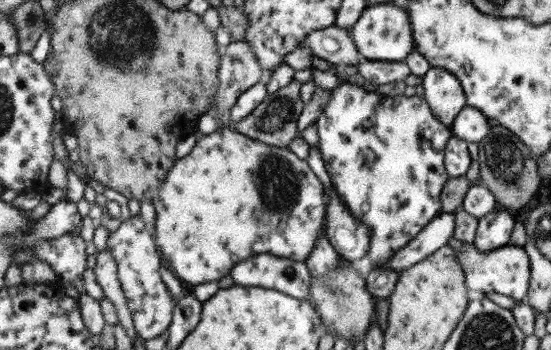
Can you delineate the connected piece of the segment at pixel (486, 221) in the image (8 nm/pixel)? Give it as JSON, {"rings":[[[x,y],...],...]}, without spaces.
{"rings":[[[496,209],[479,219],[474,244],[482,251],[492,251],[511,243],[514,227],[518,221],[506,209]]]}

